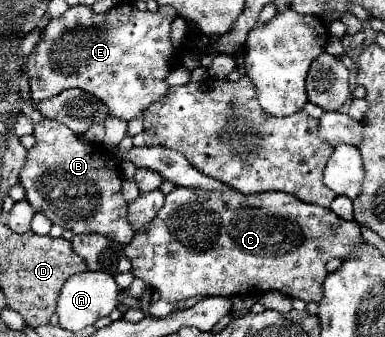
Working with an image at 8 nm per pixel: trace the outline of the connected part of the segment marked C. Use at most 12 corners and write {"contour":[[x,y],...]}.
{"contour":[[175,188],[125,246],[177,310],[319,302],[359,224],[283,192]]}

